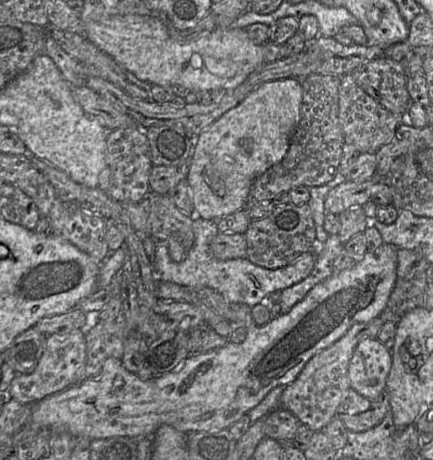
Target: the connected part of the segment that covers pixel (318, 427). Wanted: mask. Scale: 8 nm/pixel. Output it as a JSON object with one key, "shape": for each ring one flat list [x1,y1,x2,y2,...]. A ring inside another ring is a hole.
{"shape":[[380,317,368,323,354,324,338,341,314,355,298,377,285,386,281,395,280,407,291,412,301,424,306,425,311,431,323,431,324,427,336,417,338,407,350,389,348,366,356,346,365,338,376,338,383,324]]}

